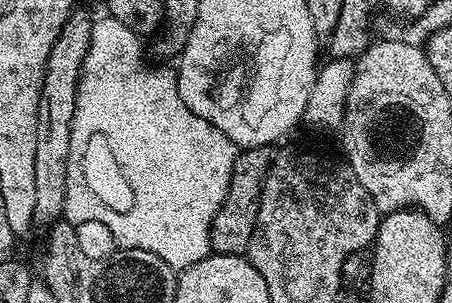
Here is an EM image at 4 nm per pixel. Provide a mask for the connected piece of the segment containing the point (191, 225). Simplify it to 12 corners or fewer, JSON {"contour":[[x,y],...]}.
{"contour":[[91,28],[66,221],[176,272],[212,253],[237,147],[140,35]]}

